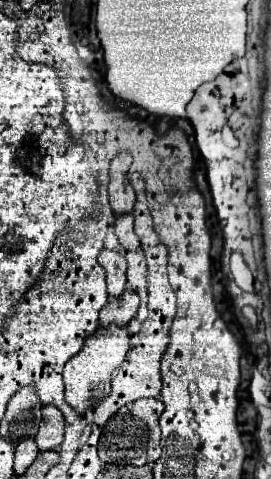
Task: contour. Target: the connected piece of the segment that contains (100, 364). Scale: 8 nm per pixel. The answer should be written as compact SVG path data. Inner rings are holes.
M110 324L106 328L98 328L92 332L78 354L74 354L66 366L64 366L64 384L66 384L66 402L80 414L84 414L86 408L90 408L94 402L104 398L110 388L110 374L124 362L126 352L130 348L130 334L126 330L128 326L116 326Z

